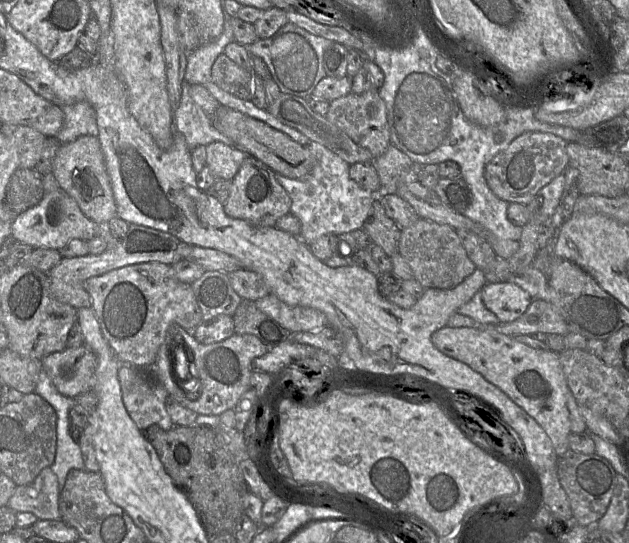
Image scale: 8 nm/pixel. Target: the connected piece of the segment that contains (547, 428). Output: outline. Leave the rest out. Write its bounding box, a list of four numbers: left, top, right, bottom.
[431,326,571,457]

